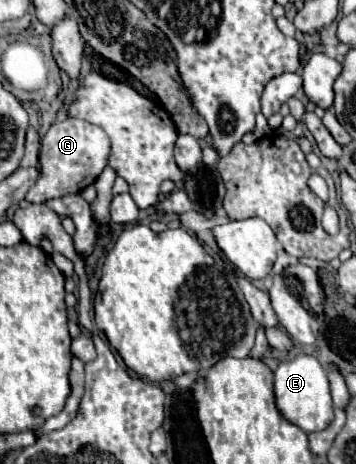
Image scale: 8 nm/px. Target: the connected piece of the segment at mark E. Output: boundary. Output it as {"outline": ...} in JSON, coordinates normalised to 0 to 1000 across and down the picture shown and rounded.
{"outline":[[[834,765],[795,778],[772,800],[772,860],[795,899],[857,933],[907,929],[935,903],[935,864],[924,843],[924,817],[907,787],[879,765]]]}

